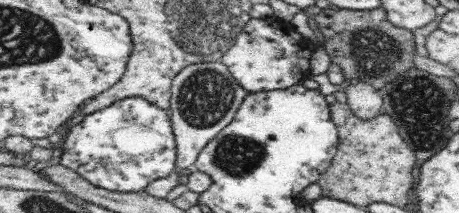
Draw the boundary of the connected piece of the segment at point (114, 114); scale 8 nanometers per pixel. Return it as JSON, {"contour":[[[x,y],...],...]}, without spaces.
{"contour":[[[142,96],[127,98],[87,115],[63,137],[60,162],[93,185],[136,193],[177,169],[174,124],[167,108],[156,107]]]}

